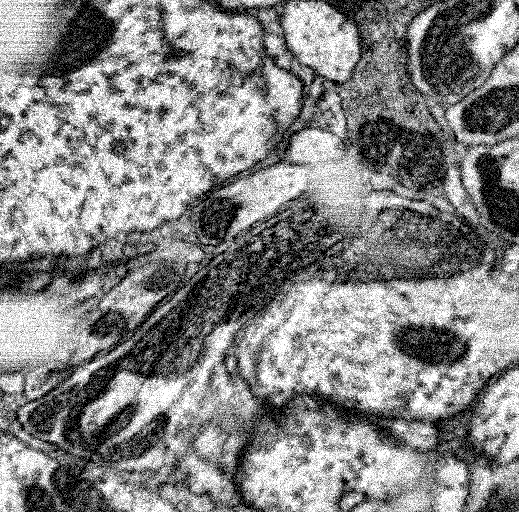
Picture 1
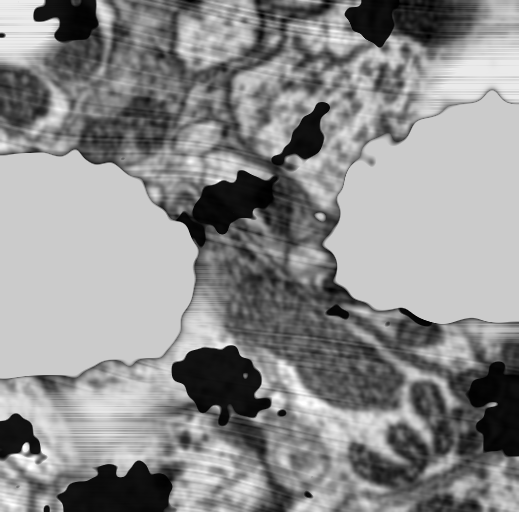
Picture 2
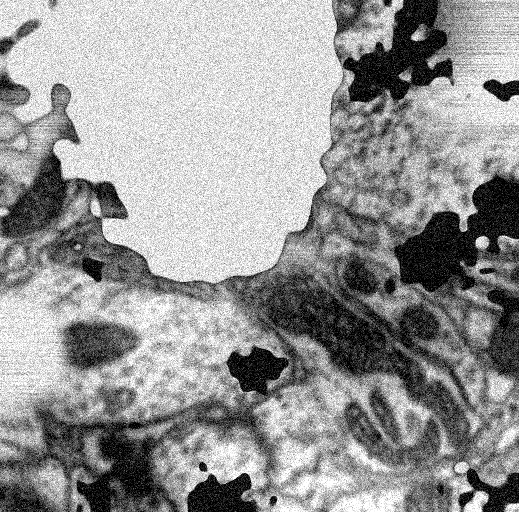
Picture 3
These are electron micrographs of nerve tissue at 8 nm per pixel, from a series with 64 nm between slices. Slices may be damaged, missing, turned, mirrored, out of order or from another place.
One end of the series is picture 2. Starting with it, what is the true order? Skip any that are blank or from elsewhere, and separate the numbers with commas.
2, 1, 3

